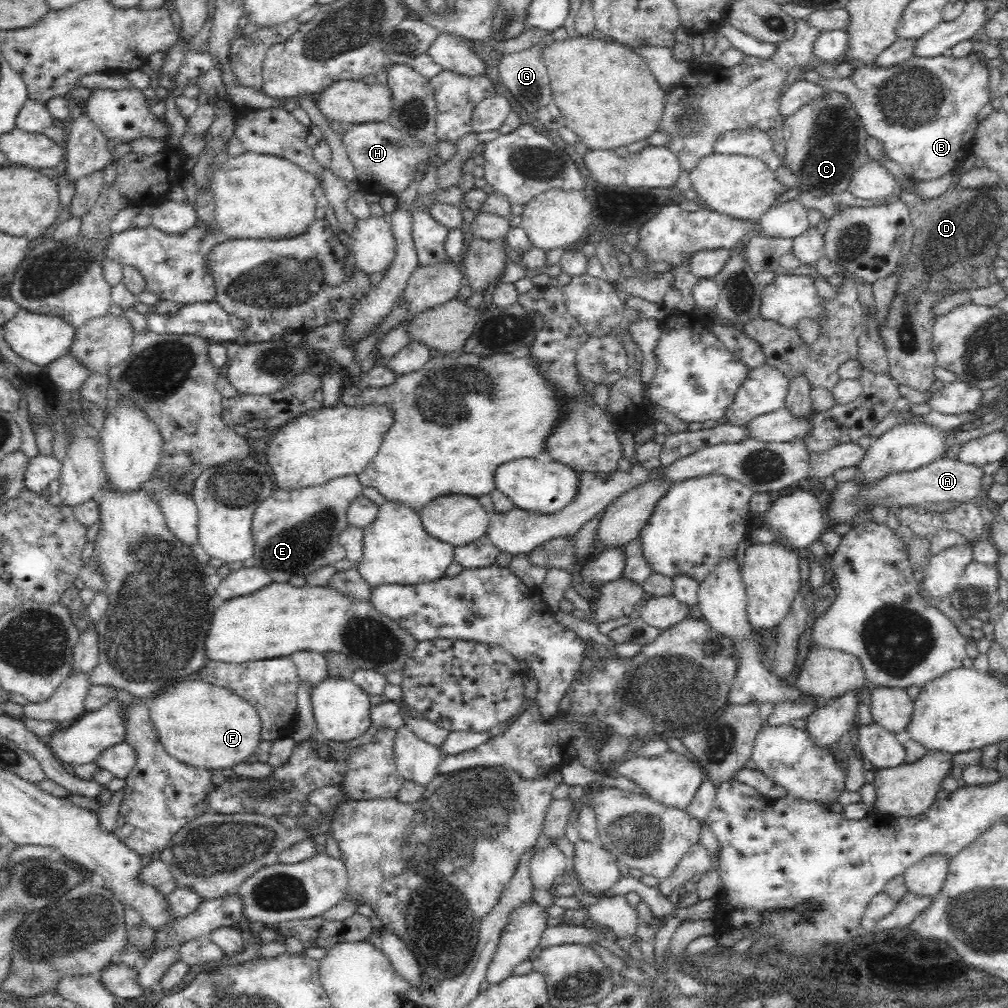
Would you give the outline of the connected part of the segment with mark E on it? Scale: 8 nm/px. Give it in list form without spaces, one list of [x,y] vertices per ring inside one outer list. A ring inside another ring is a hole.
[[[348,474],[334,477],[318,486],[306,486],[306,488],[294,488],[294,490],[274,488],[265,501],[257,503],[252,515],[251,531],[254,539],[252,564],[272,574],[272,578],[276,580],[274,574],[278,572],[305,577],[320,567],[333,565],[338,560],[346,558],[346,551],[340,545],[339,534],[350,525],[347,521],[348,505],[362,494],[362,487],[364,486],[356,474]]]

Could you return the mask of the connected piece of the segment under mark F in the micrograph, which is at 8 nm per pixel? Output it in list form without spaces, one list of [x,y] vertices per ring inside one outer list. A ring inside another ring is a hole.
[[[184,680],[161,687],[161,692],[147,701],[150,720],[156,729],[159,743],[172,758],[198,769],[219,770],[248,761],[252,754],[258,754],[261,738],[261,722],[254,706],[244,698],[228,690],[202,682],[202,680]]]

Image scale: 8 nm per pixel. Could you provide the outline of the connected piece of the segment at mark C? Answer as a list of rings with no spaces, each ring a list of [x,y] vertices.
[[[827,91],[824,96],[804,104],[794,114],[784,117],[782,128],[786,144],[784,167],[800,178],[799,189],[814,197],[846,191],[854,172],[871,160],[865,148],[869,136],[862,119],[840,92]]]

